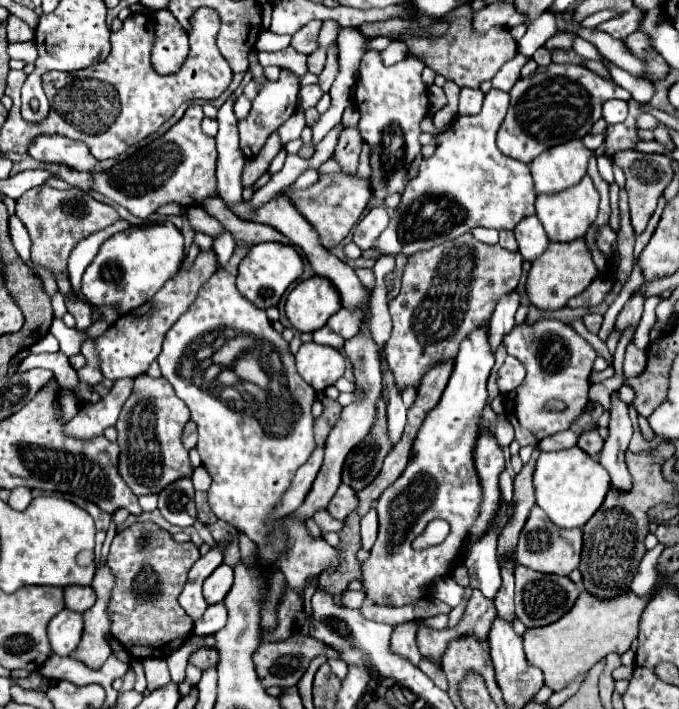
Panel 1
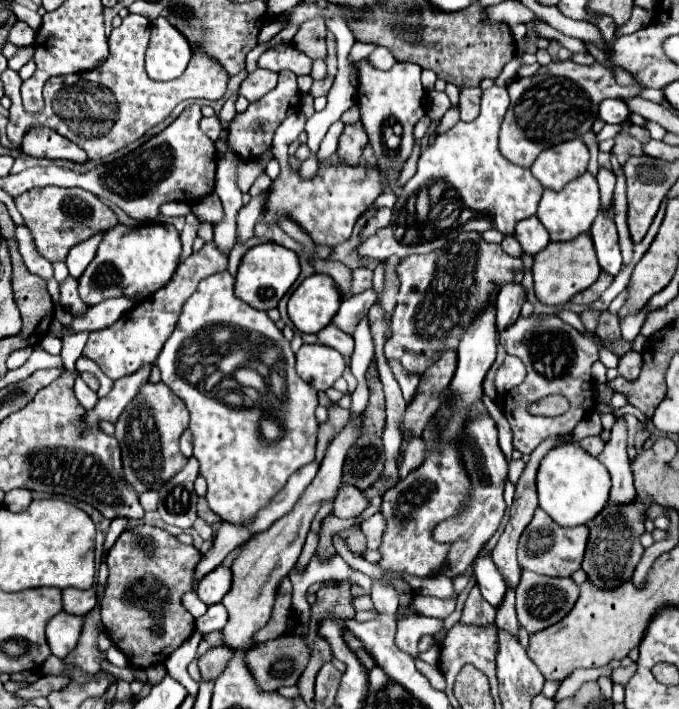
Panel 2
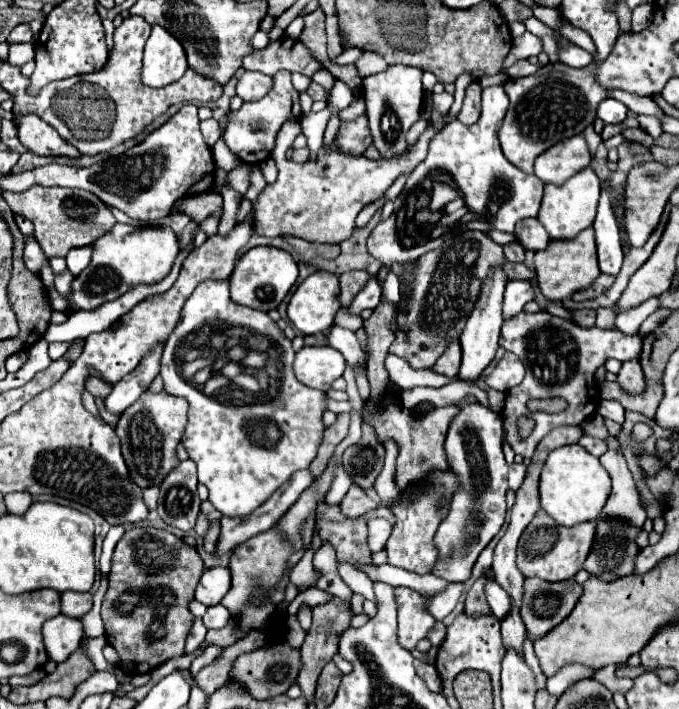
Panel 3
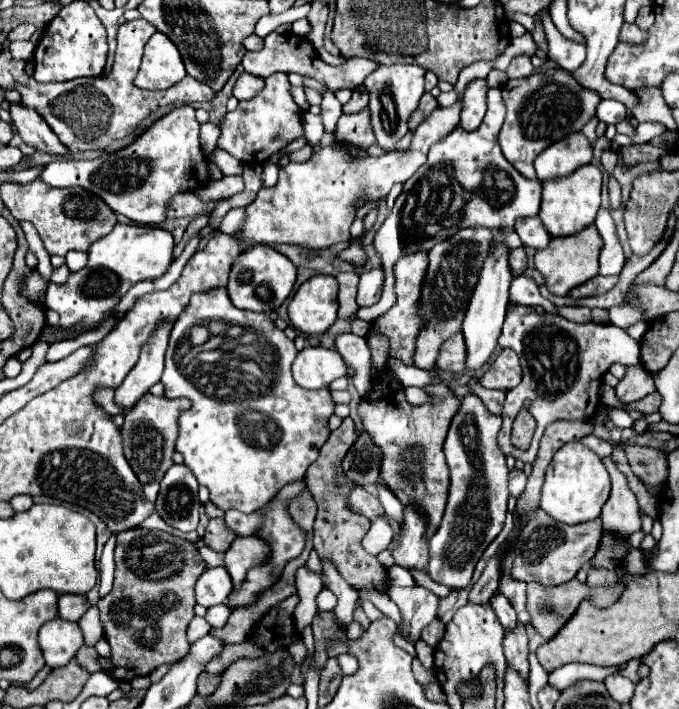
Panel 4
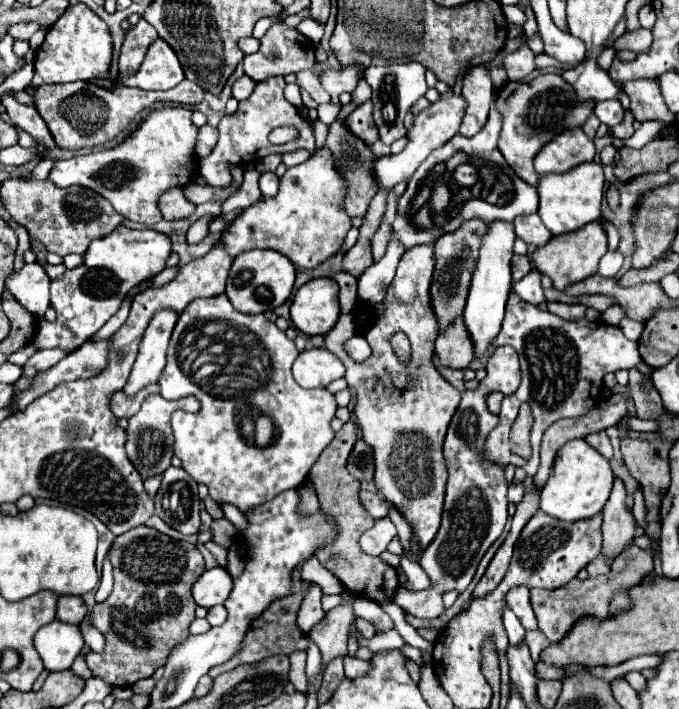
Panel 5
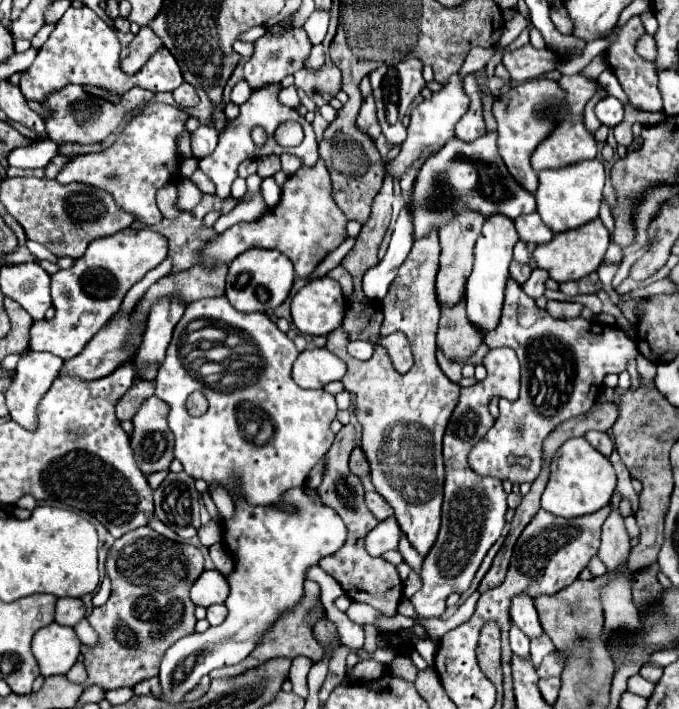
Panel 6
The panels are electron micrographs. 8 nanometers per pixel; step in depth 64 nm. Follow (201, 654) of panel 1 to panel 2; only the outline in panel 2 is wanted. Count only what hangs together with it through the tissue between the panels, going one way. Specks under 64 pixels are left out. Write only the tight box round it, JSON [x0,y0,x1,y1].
[198,646,232,682]

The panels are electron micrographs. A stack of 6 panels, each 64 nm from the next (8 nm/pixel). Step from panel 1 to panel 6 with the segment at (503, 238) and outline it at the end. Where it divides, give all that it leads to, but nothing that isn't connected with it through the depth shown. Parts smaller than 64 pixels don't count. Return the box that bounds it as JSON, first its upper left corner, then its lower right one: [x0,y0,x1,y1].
[510,262,532,284]

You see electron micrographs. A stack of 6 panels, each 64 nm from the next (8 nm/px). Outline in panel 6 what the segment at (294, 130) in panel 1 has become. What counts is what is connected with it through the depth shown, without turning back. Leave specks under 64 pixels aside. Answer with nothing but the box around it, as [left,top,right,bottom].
[196,74,470,278]

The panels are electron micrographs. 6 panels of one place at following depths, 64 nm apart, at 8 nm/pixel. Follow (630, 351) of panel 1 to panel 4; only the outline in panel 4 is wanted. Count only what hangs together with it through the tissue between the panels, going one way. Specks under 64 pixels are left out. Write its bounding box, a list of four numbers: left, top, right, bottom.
[616,364,654,404]

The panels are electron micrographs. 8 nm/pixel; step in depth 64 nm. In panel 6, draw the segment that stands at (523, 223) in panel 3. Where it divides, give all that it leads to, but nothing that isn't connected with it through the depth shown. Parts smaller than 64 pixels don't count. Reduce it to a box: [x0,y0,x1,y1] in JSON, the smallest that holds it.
[514,214,552,244]

